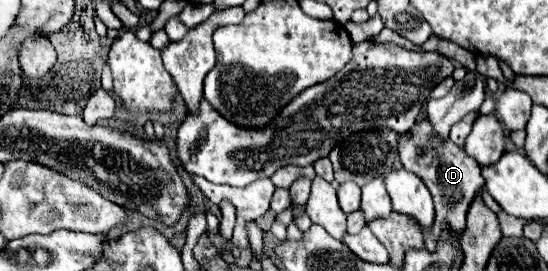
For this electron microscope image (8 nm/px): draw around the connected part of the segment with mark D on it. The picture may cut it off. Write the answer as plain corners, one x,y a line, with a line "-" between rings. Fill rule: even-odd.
428,119
418,121
408,137
400,139
400,147
398,147
398,155
400,161
404,165
404,169
420,175
420,179
426,183
426,187
430,189
432,197
434,197
434,207
436,207
436,219
434,219
434,227
430,233
424,233
424,243
428,251
436,251
438,245
442,243
442,231
448,229
450,235
458,237
464,229
466,229
466,211
474,199
474,195
484,187
484,179
480,173
480,165
466,155
466,151
462,147
456,147
450,139
448,143
444,143
444,147
428,147
428,151
416,151
416,147
420,147
420,143
424,143
424,139
428,139
428,131
432,131
432,127
428,127

